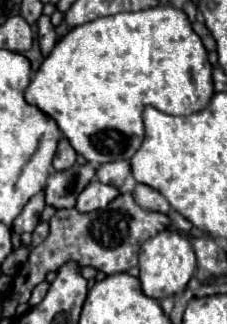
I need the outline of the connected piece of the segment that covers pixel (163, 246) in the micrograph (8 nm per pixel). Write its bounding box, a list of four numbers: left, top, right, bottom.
[139,229,197,301]

